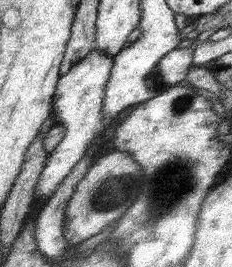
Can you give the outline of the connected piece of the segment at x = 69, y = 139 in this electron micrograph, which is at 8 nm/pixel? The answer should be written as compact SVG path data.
M93 50L87 57L72 66L67 74L61 75L58 81L58 92L54 100L55 115L53 120L59 126L65 127L63 140L49 152L45 166L41 171L36 189L36 200L33 204L33 212L37 210L53 196L58 186L66 180L74 166L85 156L88 146L94 138L104 131L102 106L106 98L106 86L110 80L110 73L114 66L114 56L103 54L99 50Z

